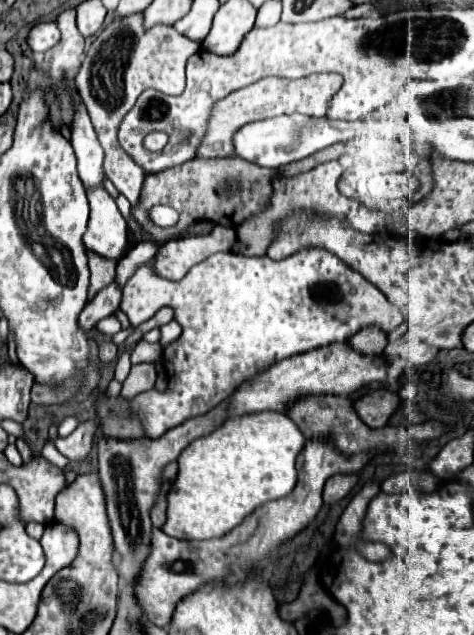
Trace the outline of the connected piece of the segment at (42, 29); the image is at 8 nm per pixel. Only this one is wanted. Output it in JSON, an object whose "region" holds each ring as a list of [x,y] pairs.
{"region":[[[39,23],[29,31],[27,43],[33,51],[45,53],[47,49],[55,47],[59,43],[59,39],[61,39],[61,33],[59,33],[57,23]]]}

